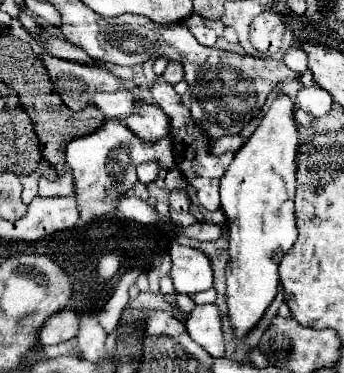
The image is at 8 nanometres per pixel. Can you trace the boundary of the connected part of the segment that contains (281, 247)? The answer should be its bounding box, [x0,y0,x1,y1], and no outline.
[219,94,299,344]

